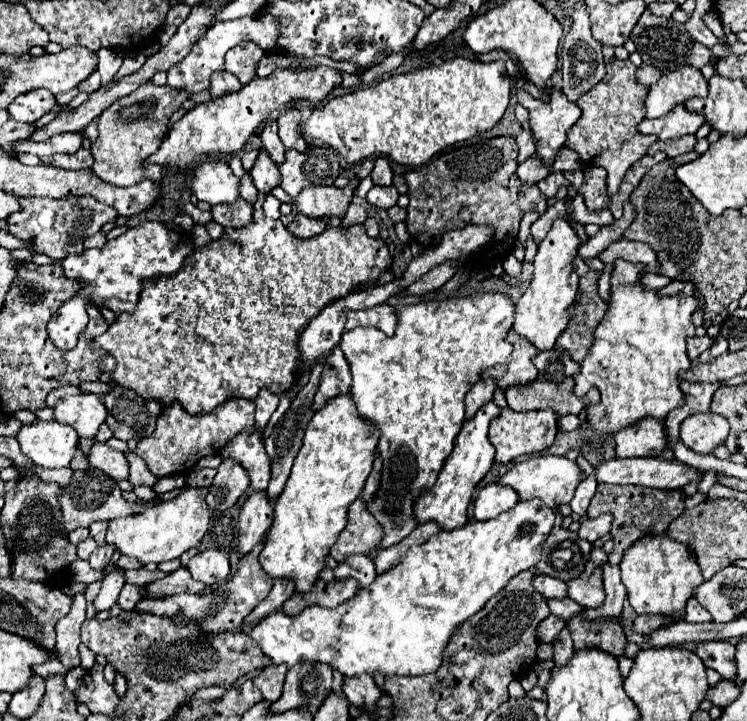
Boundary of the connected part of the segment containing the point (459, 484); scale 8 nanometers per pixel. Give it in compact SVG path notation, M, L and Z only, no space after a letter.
M488 402L476 412L476 416L472 420L464 422L464 426L454 442L454 450L446 458L436 484L430 490L422 490L414 502L414 518L418 520L418 524L434 520L434 522L438 522L440 528L454 530L468 522L468 506L472 500L472 490L476 488L476 484L486 476L486 472L494 464L494 446L488 440L488 424L498 414L500 414L500 408L494 402Z

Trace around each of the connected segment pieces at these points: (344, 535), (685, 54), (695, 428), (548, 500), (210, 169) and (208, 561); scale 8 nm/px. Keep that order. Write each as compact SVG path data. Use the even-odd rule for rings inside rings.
M356 498L348 508L348 524L340 532L338 540L330 548L330 554L340 562L344 556L352 554L368 554L370 550L378 548L382 540L382 528L366 510L364 500Z
M646 10L640 16L638 24L634 26L634 30L630 34L630 40L636 44L636 52L642 56L642 62L644 64L648 62L648 64L660 68L660 72L676 70L676 68L680 68L684 64L702 68L712 58L712 52L706 46L692 40L688 36L688 32L684 32L684 24L678 24L672 18L658 18L650 10Z
M700 412L688 416L680 426L680 440L694 452L710 454L716 446L724 444L730 424L716 412Z
M536 456L536 458L528 458L528 460L522 460L522 462L514 464L496 482L502 484L502 486L514 488L516 494L520 496L520 500L540 498L550 508L558 508L558 506L568 504L572 500L574 488L580 482L580 474L582 474L582 470L578 468L578 464L564 458L564 456Z
M208 160L194 168L190 188L198 200L204 200L214 206L214 204L222 204L222 202L226 202L226 204L234 202L240 196L238 182L240 182L240 178L236 178L232 174L232 170L226 162Z
M206 550L206 552L198 552L188 562L188 570L194 580L200 580L208 586L218 586L228 580L230 560L222 550Z

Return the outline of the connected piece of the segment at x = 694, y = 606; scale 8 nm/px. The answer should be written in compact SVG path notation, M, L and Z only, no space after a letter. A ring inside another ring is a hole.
M690 598L690 600L688 600L688 606L686 606L686 616L684 616L684 620L686 620L686 622L700 624L700 622L710 622L712 616L710 616L710 612L708 612L704 606L700 606L700 602L698 602L696 598Z

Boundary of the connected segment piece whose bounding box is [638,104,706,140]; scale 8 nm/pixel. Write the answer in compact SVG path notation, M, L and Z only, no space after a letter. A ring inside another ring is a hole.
M676 104L662 118L646 118L638 124L642 134L656 134L660 140L672 140L686 134L696 134L696 130L704 124L704 116L696 112L688 112L684 104Z

